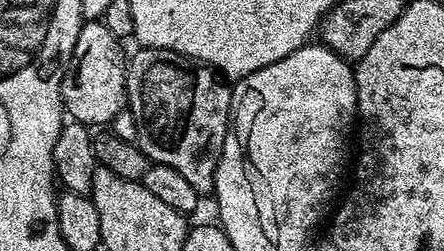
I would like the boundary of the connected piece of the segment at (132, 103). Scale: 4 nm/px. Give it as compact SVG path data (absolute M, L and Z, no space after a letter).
M142 47L134 56L129 56L126 65L126 101L134 118L136 142L147 160L172 165L200 193L214 189L214 174L222 160L226 135L230 132L231 88L216 74L214 68L189 59L168 49Z

